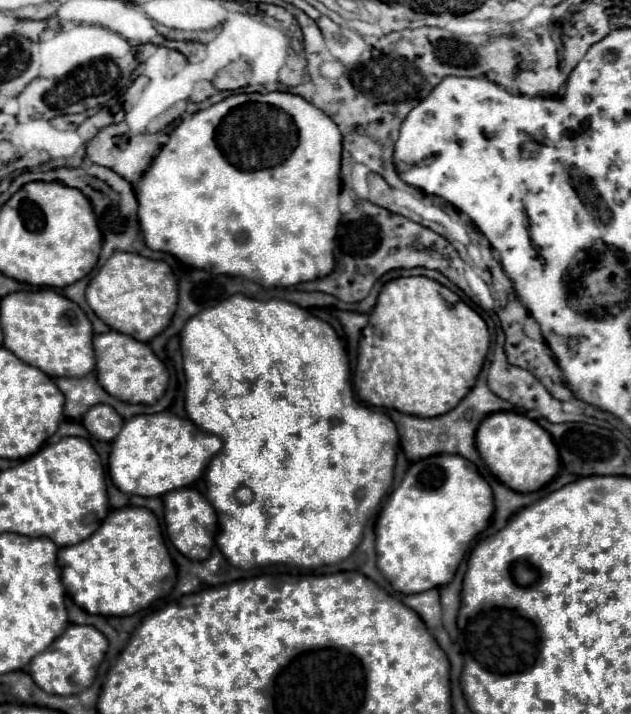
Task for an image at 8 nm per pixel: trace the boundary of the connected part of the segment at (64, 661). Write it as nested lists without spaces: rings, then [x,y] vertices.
[[[69,625],[69,629],[53,641],[53,645],[33,657],[27,671],[31,673],[33,681],[47,693],[57,695],[75,695],[85,691],[97,673],[99,663],[103,661],[107,651],[107,637],[91,625]]]

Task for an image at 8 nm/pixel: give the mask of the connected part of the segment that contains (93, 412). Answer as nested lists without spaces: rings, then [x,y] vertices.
[[[93,405],[83,415],[83,425],[95,439],[113,441],[121,431],[123,417],[111,405]]]

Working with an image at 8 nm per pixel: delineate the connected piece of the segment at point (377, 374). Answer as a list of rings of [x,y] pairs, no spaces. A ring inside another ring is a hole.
[[[399,277],[389,281],[381,289],[377,305],[369,314],[369,323],[364,328],[359,342],[353,387],[359,400],[369,405],[397,409],[401,413],[417,417],[439,417],[457,407],[457,403],[471,391],[483,367],[487,351],[489,351],[487,323],[481,319],[479,313],[465,305],[457,293],[429,277]]]

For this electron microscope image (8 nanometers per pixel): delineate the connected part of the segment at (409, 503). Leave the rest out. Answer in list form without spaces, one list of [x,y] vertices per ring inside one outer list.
[[[431,455],[425,461],[413,463],[401,485],[389,495],[389,501],[383,505],[377,519],[375,549],[379,571],[395,591],[405,595],[447,585],[463,561],[473,537],[489,525],[493,509],[493,491],[469,459],[461,455]]]

